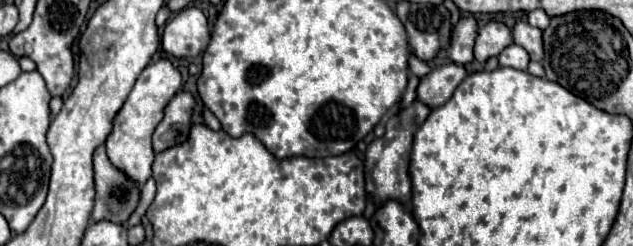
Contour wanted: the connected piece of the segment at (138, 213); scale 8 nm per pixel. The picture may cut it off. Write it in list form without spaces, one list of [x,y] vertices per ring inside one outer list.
[[[150,177],[141,188],[141,199],[139,205],[135,210],[135,213],[133,213],[133,215],[129,218],[127,226],[129,225],[131,227],[140,223],[141,217],[145,215],[146,210],[155,197],[156,189],[155,180],[153,177]]]

